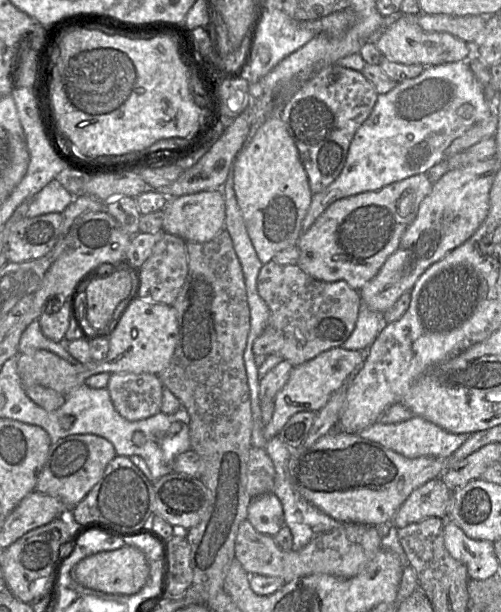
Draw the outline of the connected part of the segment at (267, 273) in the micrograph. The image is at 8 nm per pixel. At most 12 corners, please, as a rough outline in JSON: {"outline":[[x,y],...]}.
{"outline":[[298,265],[261,267],[270,314],[255,357],[304,364],[351,335],[346,282]]}

